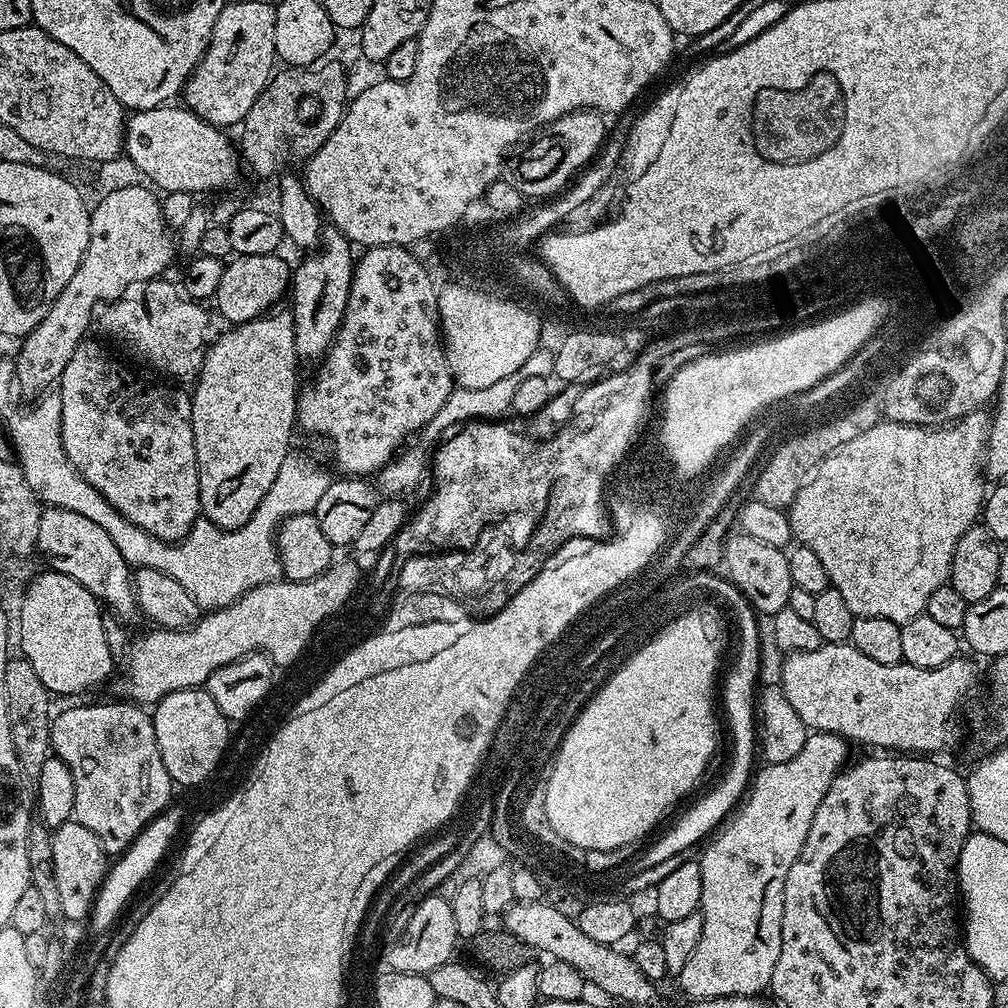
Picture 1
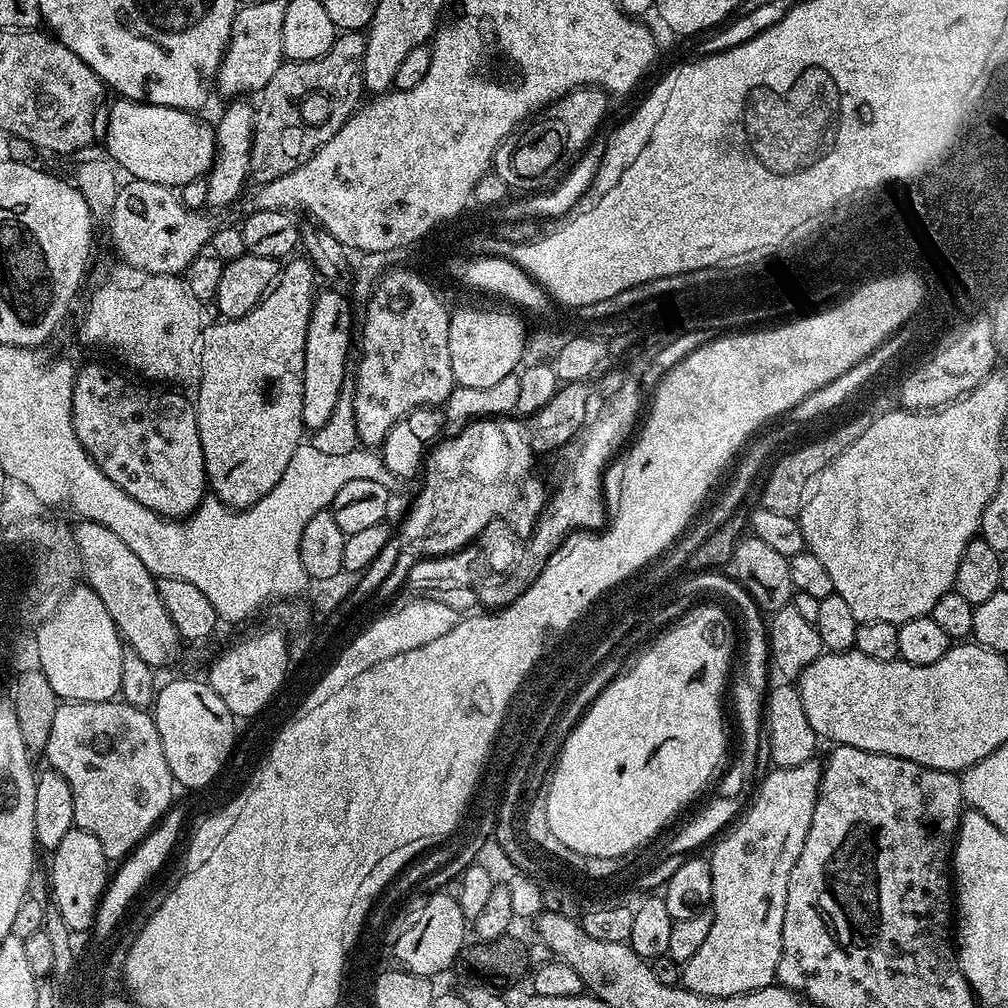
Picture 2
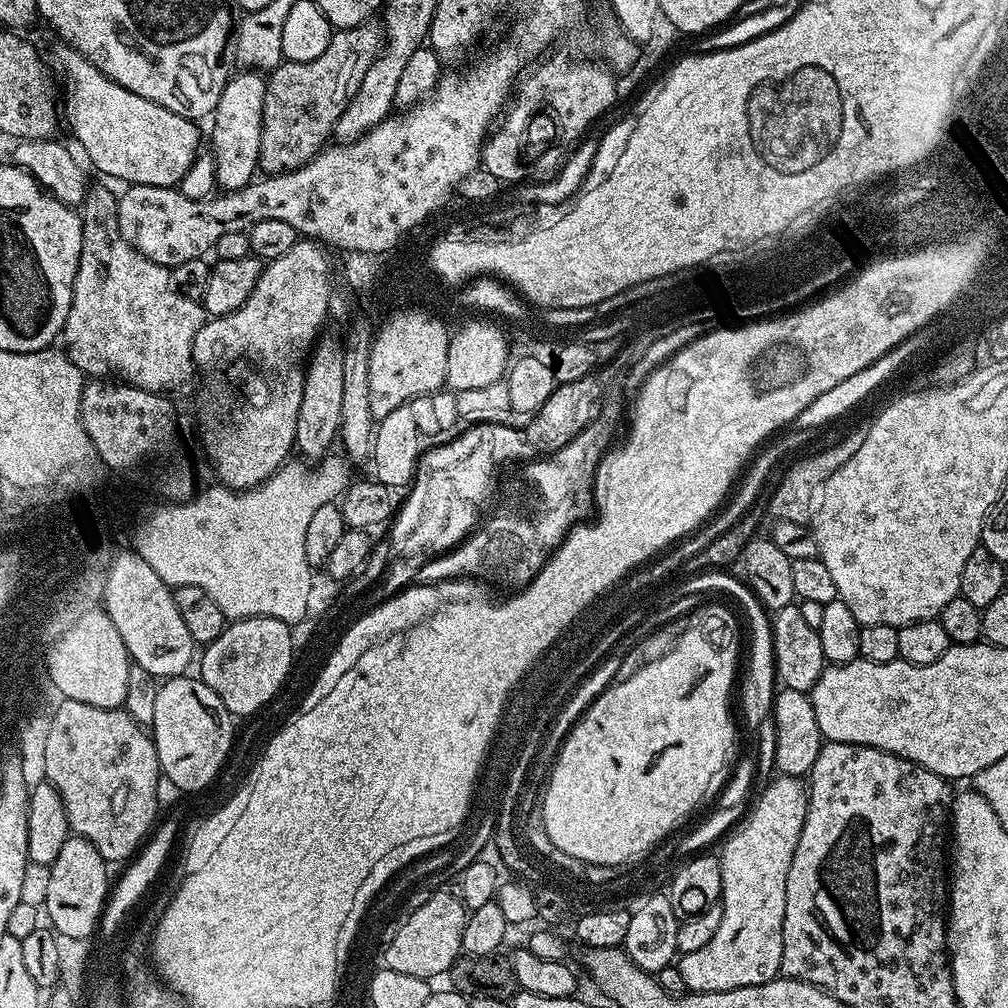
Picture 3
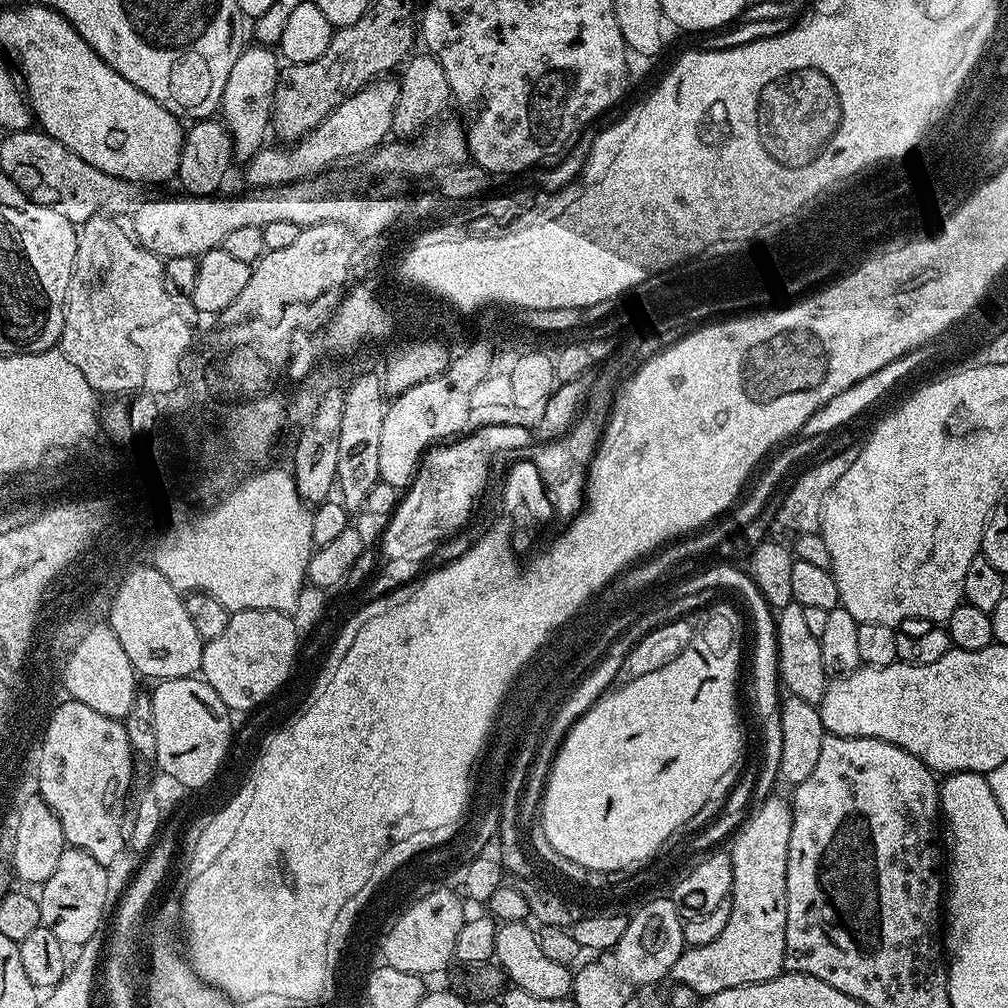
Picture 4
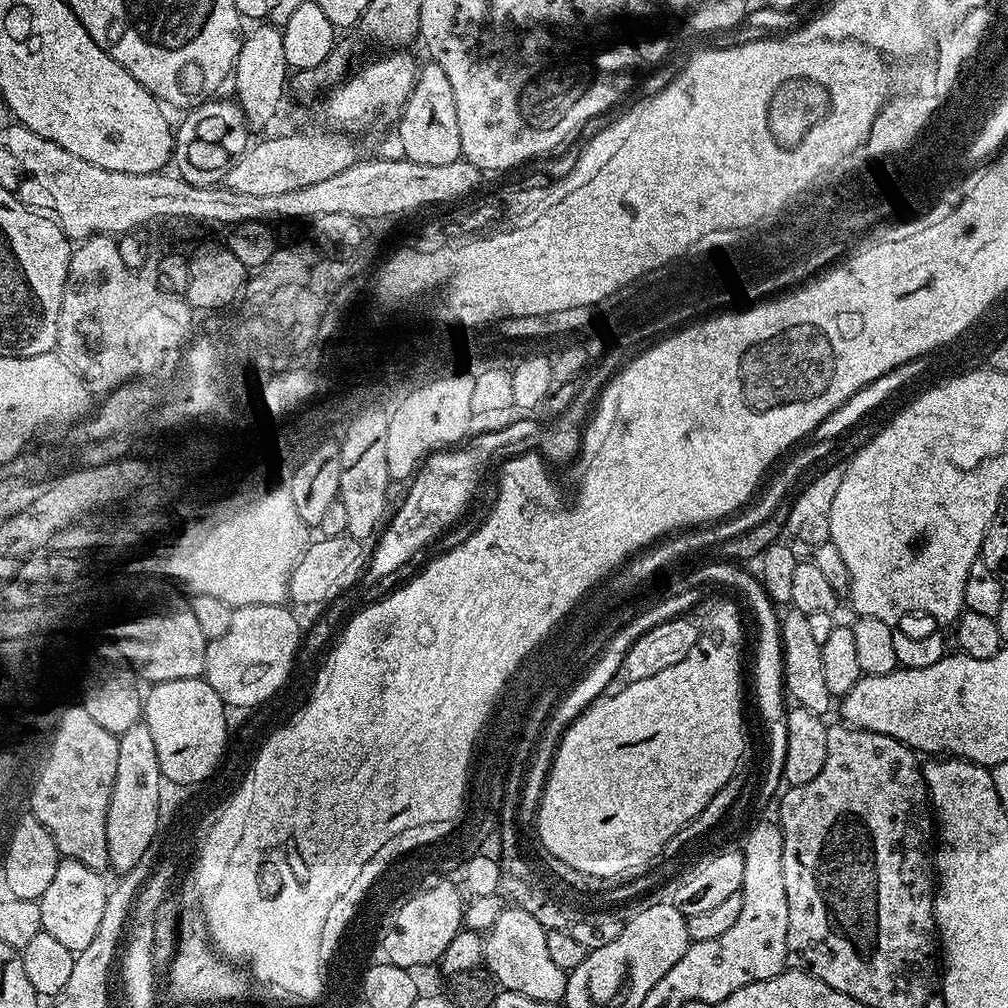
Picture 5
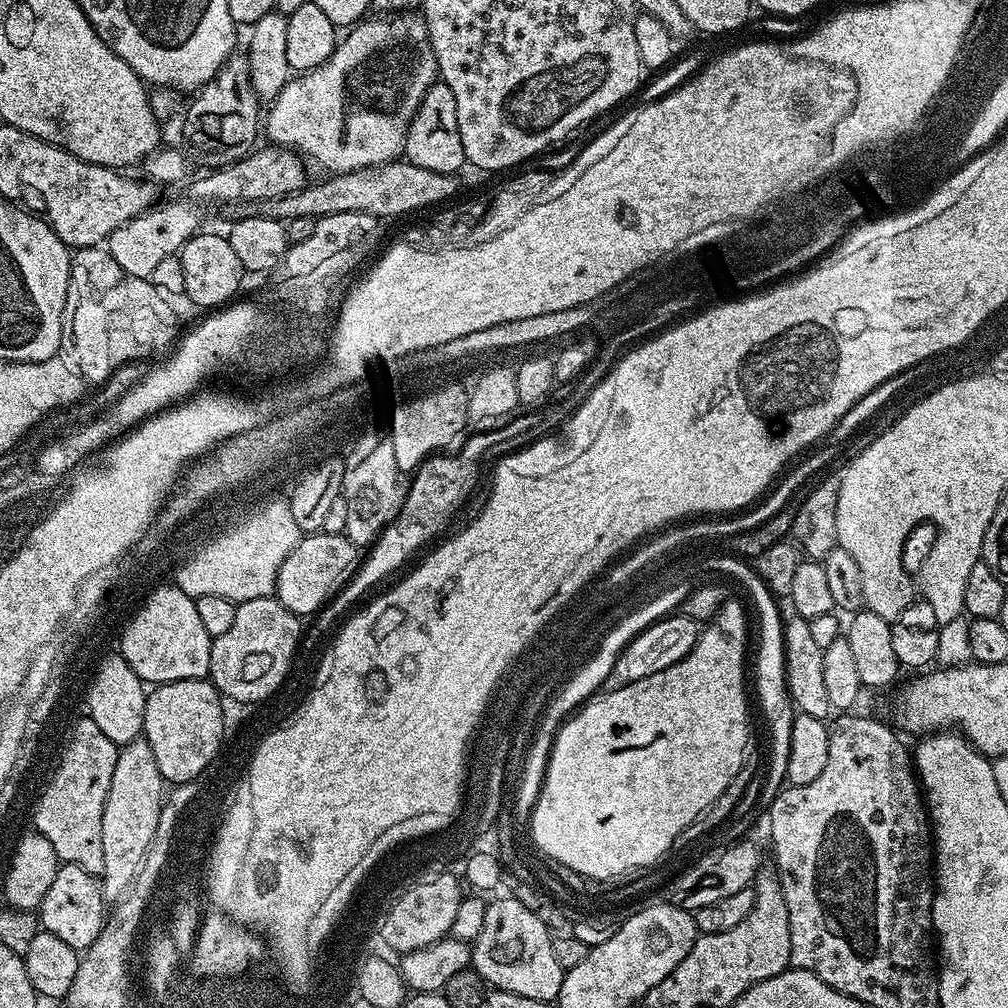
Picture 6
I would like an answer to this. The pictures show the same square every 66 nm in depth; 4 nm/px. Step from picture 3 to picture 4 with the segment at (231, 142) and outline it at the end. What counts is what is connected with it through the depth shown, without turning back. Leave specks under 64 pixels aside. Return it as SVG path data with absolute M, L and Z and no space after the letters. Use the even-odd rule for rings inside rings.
M245 47L234 62L230 78L226 78L226 90L222 90L219 106L222 123L232 135L232 151L235 159L241 162L247 162L258 155L261 148L265 147L267 140L264 139L270 136L275 86L282 69L280 64L276 65L278 56L271 47L255 47Z

